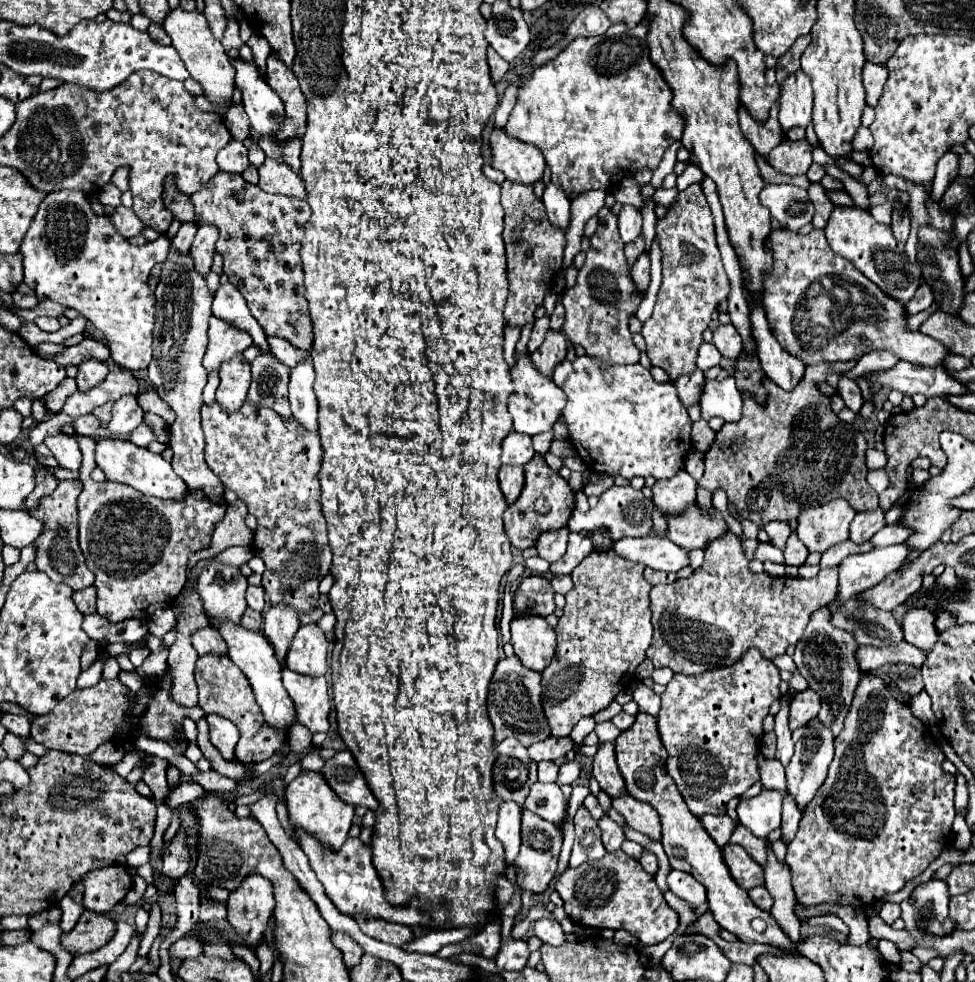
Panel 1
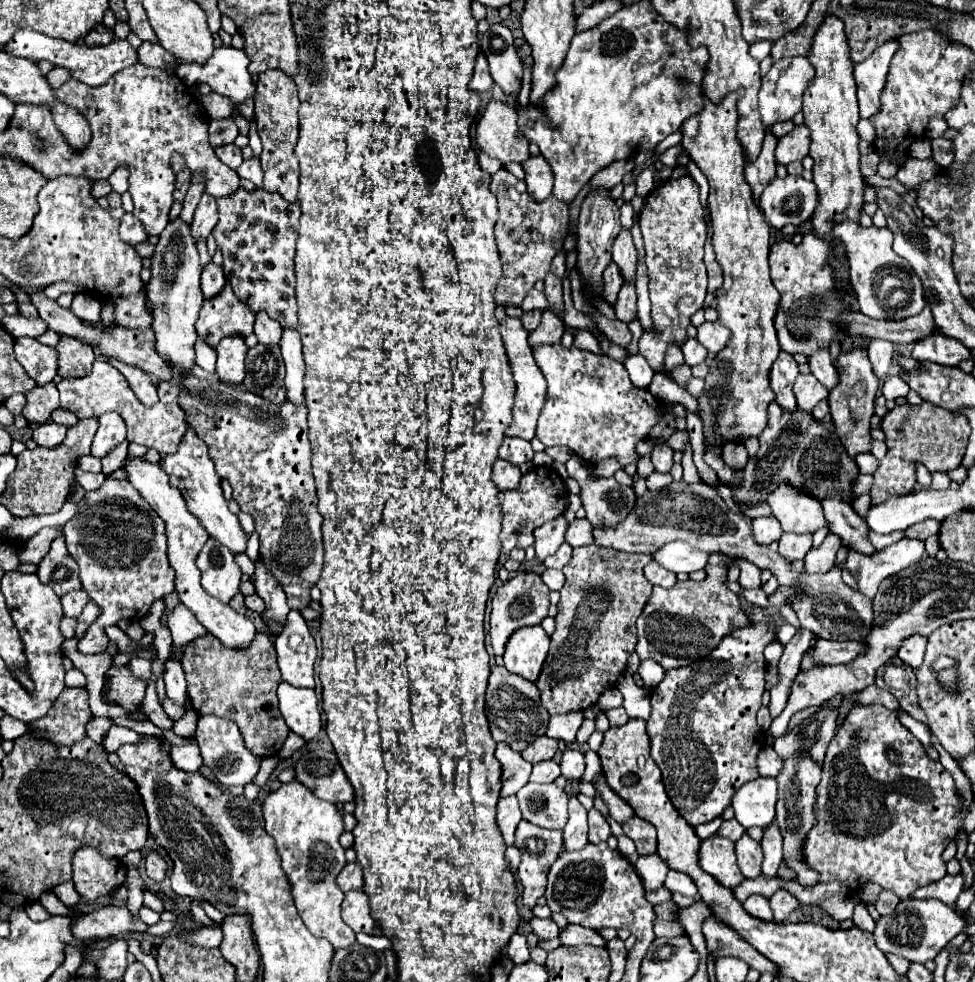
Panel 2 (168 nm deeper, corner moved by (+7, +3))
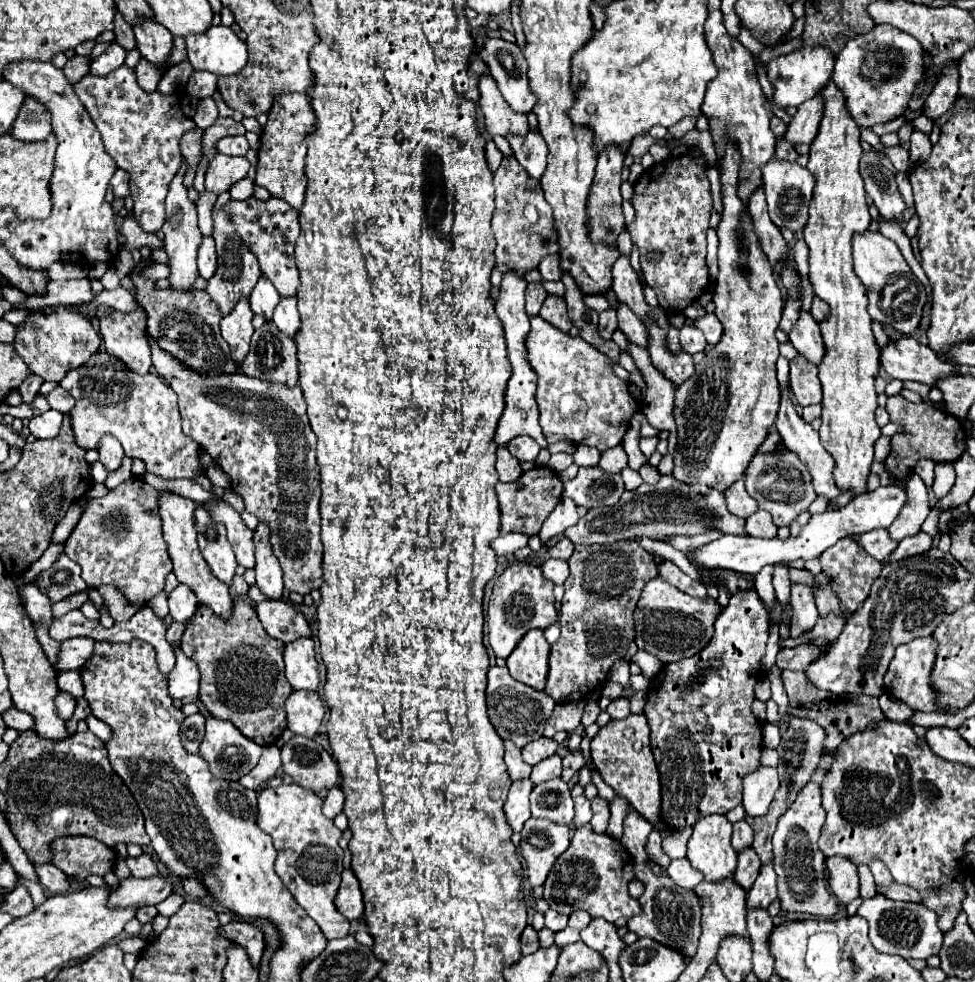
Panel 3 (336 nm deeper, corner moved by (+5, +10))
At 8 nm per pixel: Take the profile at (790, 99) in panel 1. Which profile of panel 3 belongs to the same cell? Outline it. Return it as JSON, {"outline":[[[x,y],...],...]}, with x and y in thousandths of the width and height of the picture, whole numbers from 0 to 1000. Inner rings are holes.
{"outline":[[[824,48],[819,52],[813,52],[809,56],[799,56],[795,58],[789,66],[787,66],[787,78],[795,91],[793,101],[797,109],[817,109],[824,103],[836,99],[840,95],[840,91],[844,91],[854,74],[854,62],[856,56],[852,56],[852,52],[848,48]]]}

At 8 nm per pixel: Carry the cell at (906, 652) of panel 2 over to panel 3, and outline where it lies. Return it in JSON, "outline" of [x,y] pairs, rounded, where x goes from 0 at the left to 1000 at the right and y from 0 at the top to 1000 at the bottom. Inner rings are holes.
{"outline":[[[943,649],[928,657],[922,657],[908,687],[908,704],[914,710],[926,714],[936,724],[949,724],[949,726],[963,724],[963,718],[959,714],[959,702],[955,700],[955,683],[959,679],[959,669],[961,669],[959,663],[961,663],[961,653],[957,649]]]}

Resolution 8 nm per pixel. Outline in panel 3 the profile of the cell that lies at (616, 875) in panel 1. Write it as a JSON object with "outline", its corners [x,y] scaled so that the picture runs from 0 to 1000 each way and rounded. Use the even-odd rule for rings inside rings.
{"outline":[[[598,840],[588,848],[584,865],[569,877],[561,897],[557,901],[557,915],[563,920],[567,928],[588,930],[598,926],[606,932],[606,936],[618,934],[621,938],[633,938],[635,934],[651,934],[655,932],[655,918],[645,913],[643,899],[651,895],[647,885],[647,871],[621,848],[610,848],[606,840]]]}

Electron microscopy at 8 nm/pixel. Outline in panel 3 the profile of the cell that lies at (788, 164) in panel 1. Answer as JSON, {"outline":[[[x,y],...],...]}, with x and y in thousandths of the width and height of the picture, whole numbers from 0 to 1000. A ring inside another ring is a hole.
{"outline":[[[836,97],[834,101],[819,107],[817,115],[813,117],[813,121],[811,121],[809,129],[807,129],[805,142],[811,148],[815,148],[815,146],[832,148],[832,144],[838,137],[842,119],[844,119],[844,99]]]}

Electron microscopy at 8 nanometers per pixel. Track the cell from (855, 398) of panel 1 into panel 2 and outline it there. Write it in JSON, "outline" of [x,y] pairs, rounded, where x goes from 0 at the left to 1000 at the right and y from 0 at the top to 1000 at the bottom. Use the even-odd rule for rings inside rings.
{"outline":[[[850,356],[846,358],[836,358],[834,363],[830,363],[830,373],[832,373],[832,379],[834,383],[848,395],[848,397],[854,397],[861,389],[861,383],[858,383],[858,377],[850,365]]]}

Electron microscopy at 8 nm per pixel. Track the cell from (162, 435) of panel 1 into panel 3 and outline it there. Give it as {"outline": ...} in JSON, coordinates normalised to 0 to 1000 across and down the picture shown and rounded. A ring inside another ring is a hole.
{"outline":[[[99,357],[89,372],[73,376],[61,392],[77,406],[71,427],[77,451],[83,457],[99,457],[108,443],[116,443],[128,463],[145,467],[157,484],[169,488],[198,488],[204,484],[204,453],[188,443],[179,398],[161,382],[141,382],[118,362]]]}

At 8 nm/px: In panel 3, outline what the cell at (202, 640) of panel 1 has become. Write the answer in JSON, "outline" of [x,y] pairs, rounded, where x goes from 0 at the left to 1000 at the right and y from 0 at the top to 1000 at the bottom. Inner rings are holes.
{"outline":[[[184,594],[175,604],[173,604],[173,626],[177,632],[184,632],[184,634],[192,634],[198,624],[202,620],[202,608],[200,604]]]}

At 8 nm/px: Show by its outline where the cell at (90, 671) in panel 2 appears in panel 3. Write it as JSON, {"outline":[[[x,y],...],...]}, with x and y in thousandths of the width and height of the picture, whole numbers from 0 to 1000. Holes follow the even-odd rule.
{"outline":[[[168,601],[159,606],[151,616],[166,630],[168,630],[173,624],[171,605],[169,605]]]}

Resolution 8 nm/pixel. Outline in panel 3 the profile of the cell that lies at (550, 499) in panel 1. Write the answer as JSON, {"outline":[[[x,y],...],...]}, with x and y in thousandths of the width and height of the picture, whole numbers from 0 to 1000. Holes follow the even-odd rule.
{"outline":[[[549,476],[545,480],[538,480],[532,490],[510,492],[508,500],[510,500],[510,508],[512,508],[512,522],[514,522],[512,543],[520,545],[520,543],[530,541],[530,543],[538,543],[545,547],[545,545],[553,543],[559,526],[575,510],[577,492],[569,484],[569,480],[565,480],[563,476]]]}

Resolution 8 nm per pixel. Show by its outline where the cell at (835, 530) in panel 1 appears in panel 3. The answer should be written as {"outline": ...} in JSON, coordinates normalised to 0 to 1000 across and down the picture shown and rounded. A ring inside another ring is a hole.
{"outline":[[[807,457],[799,461],[776,461],[764,480],[764,498],[778,512],[778,518],[785,518],[787,522],[791,522],[793,533],[797,537],[811,535],[811,531],[819,522],[828,520],[830,512],[836,506],[832,496],[832,484],[826,471],[813,459],[807,459]],[[805,474],[811,474],[809,480],[805,478]]]}

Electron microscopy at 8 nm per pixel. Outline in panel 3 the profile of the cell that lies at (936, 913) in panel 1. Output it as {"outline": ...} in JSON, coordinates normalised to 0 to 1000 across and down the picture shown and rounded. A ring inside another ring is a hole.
{"outline":[[[897,911],[885,918],[879,932],[889,936],[891,956],[904,970],[922,973],[926,977],[953,977],[955,973],[961,973],[963,962],[967,960],[967,950],[961,944],[961,930],[945,920],[914,918],[906,911]]]}

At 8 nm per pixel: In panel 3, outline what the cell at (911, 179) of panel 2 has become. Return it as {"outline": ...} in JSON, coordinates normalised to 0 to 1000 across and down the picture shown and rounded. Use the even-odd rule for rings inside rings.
{"outline":[[[936,133],[934,137],[934,152],[932,152],[932,158],[934,158],[934,166],[941,166],[941,164],[949,164],[949,160],[953,160],[955,156],[955,146],[953,146],[953,140],[945,133]]]}

